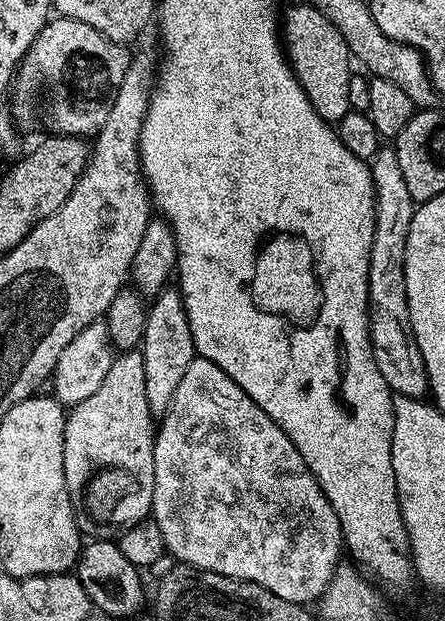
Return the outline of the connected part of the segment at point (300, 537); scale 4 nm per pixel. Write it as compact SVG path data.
M194 356L193 362L187 367L187 372L183 374L179 388L175 391L175 396L171 398L171 407L160 418L156 426L153 454L155 455L155 491L153 492L151 520L159 523L159 531L163 531L166 554L170 558L173 556L174 562L193 565L196 569L218 573L224 577L234 577L240 581L259 583L259 587L267 587L267 591L279 595L279 599L298 603L316 602L325 592L334 573L338 572L339 562L343 557L341 524L327 495L323 495L307 463L303 463L303 455L299 455L295 443L287 439L285 432L269 418L267 411L259 408L222 369L215 367L215 363L211 363L206 357Z

